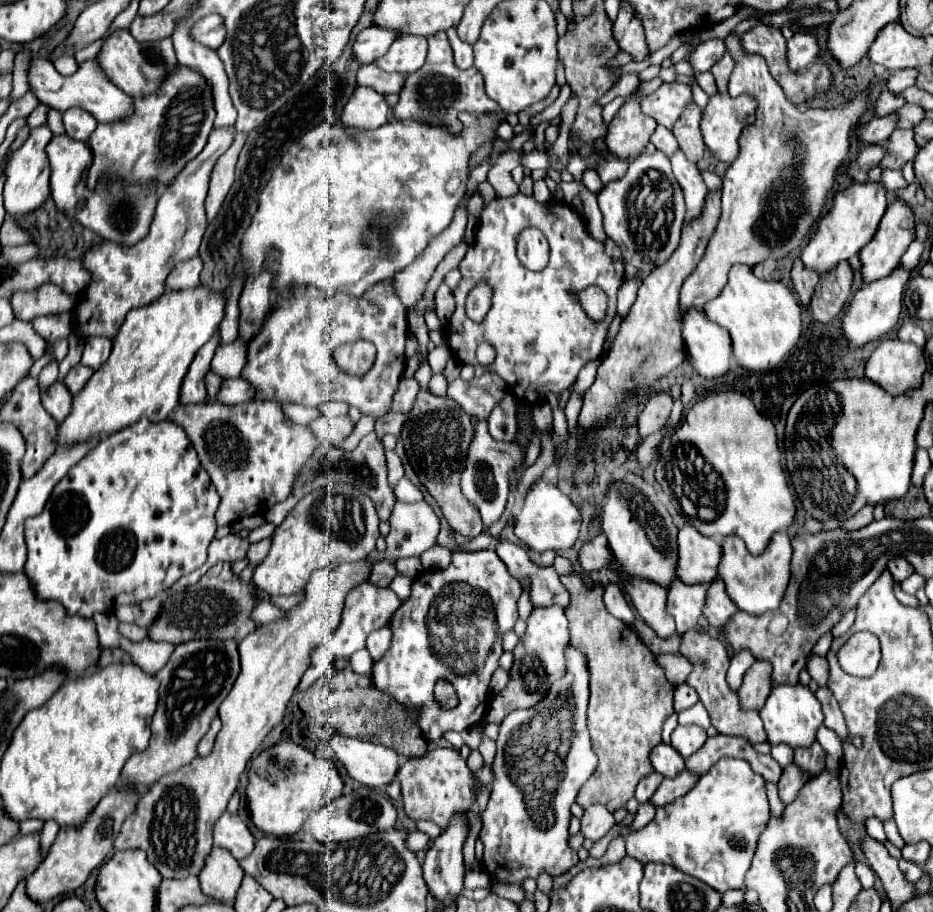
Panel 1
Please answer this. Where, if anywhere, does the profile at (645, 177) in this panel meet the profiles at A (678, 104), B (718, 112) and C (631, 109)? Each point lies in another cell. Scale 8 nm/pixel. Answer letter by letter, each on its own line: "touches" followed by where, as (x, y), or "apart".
A: apart
B: apart
C: touches (637, 156)

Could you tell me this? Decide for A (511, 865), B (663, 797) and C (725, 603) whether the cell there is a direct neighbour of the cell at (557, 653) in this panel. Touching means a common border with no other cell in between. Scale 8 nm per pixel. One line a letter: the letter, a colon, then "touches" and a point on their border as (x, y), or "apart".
A: touches (547, 690)
B: apart
C: apart

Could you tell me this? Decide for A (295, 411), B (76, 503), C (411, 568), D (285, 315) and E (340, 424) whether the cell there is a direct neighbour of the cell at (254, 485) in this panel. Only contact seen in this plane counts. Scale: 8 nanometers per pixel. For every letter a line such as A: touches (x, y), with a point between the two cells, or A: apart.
A: touches (289, 418)
B: touches (200, 466)
C: apart
D: touches (270, 399)
E: touches (313, 434)

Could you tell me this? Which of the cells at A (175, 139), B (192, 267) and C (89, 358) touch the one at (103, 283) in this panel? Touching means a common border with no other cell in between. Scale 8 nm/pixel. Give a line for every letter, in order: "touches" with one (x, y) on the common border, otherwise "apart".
A: touches (188, 162)
B: touches (174, 267)
C: touches (99, 335)

